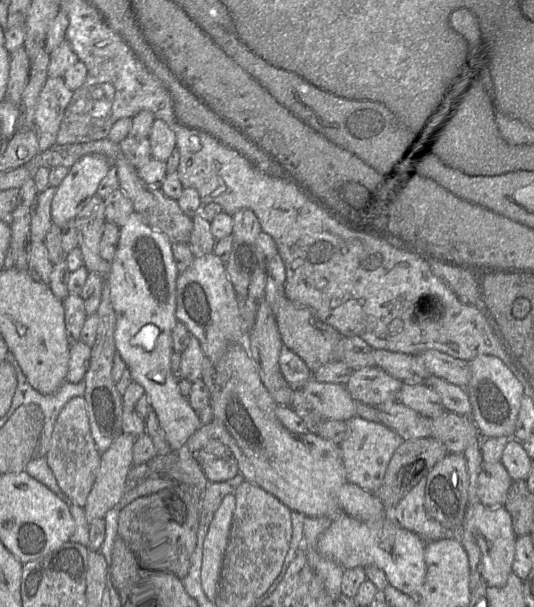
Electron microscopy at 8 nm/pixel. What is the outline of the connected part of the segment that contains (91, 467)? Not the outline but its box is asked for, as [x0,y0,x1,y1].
[45,396,101,509]

